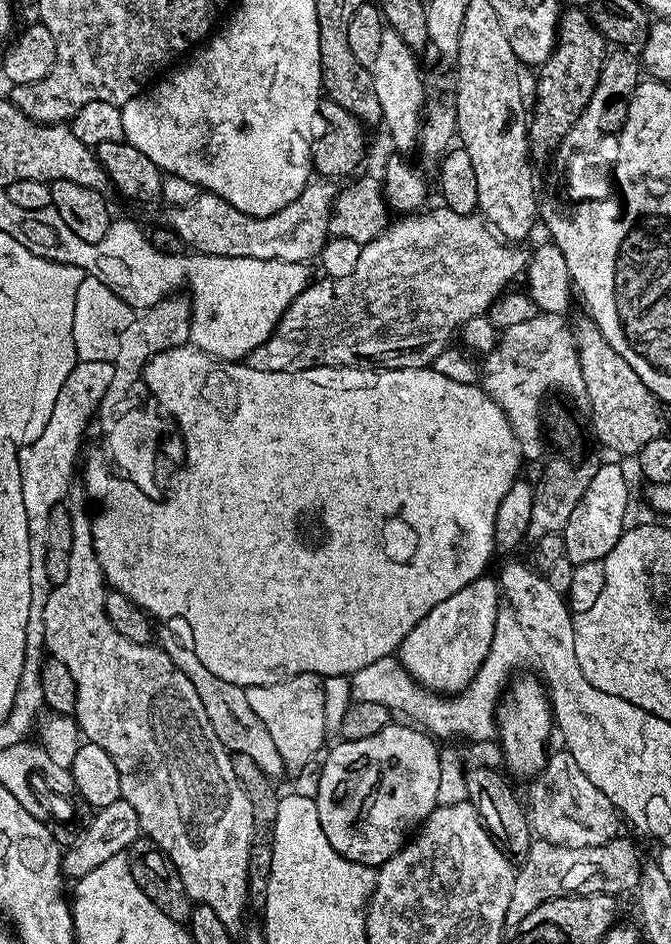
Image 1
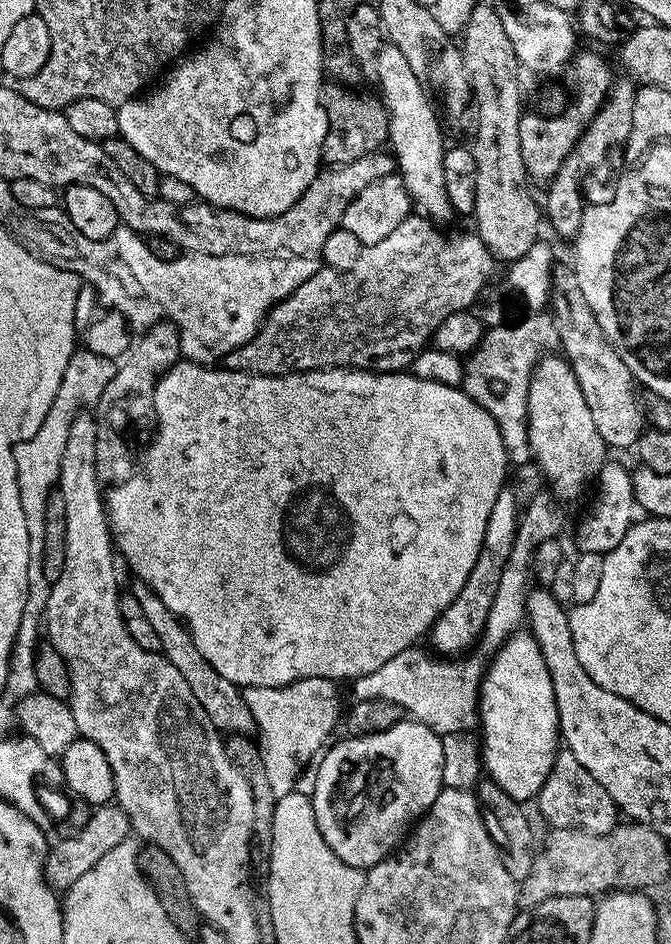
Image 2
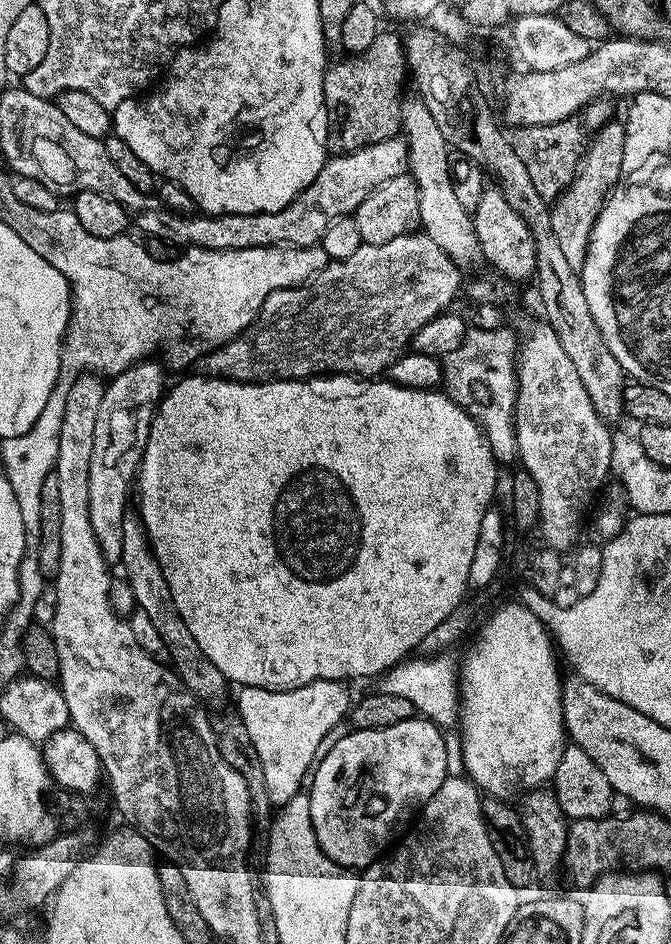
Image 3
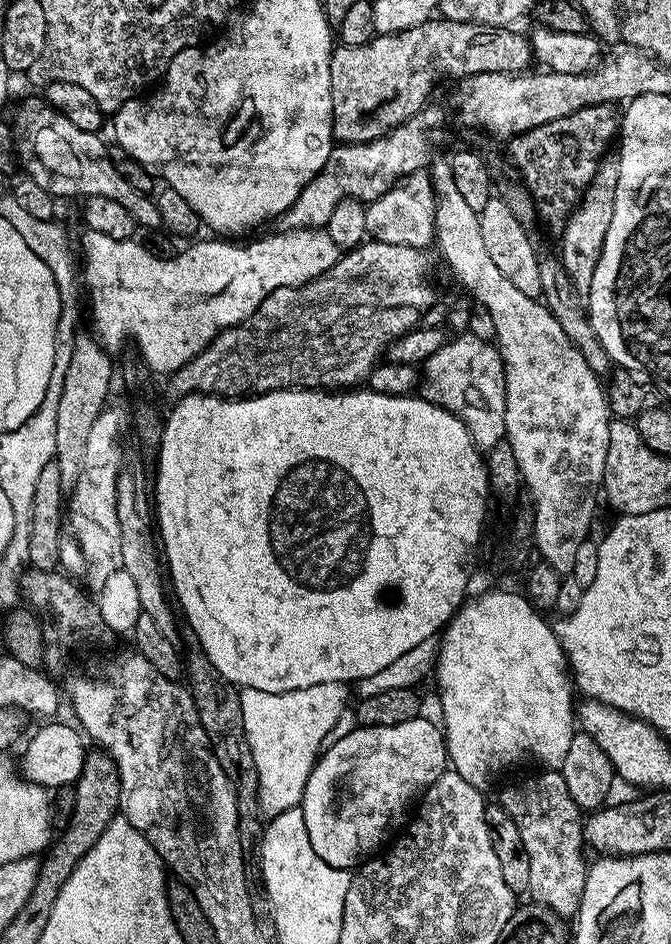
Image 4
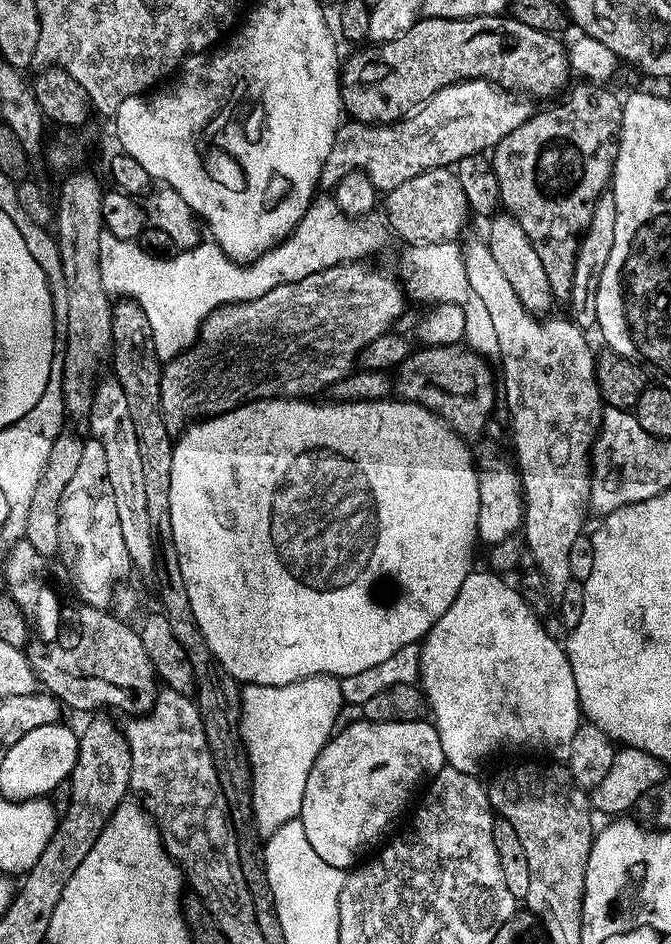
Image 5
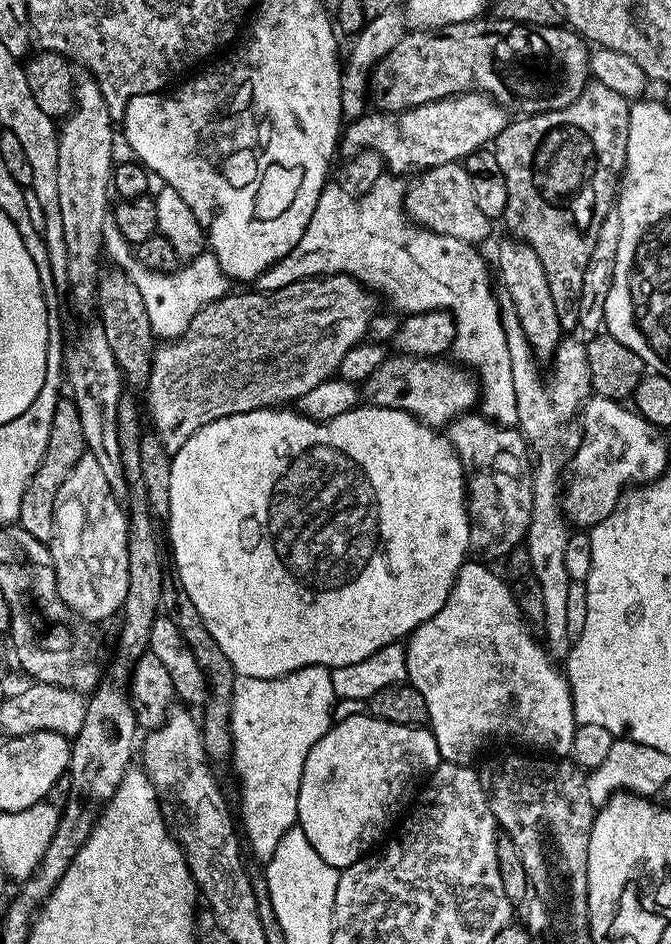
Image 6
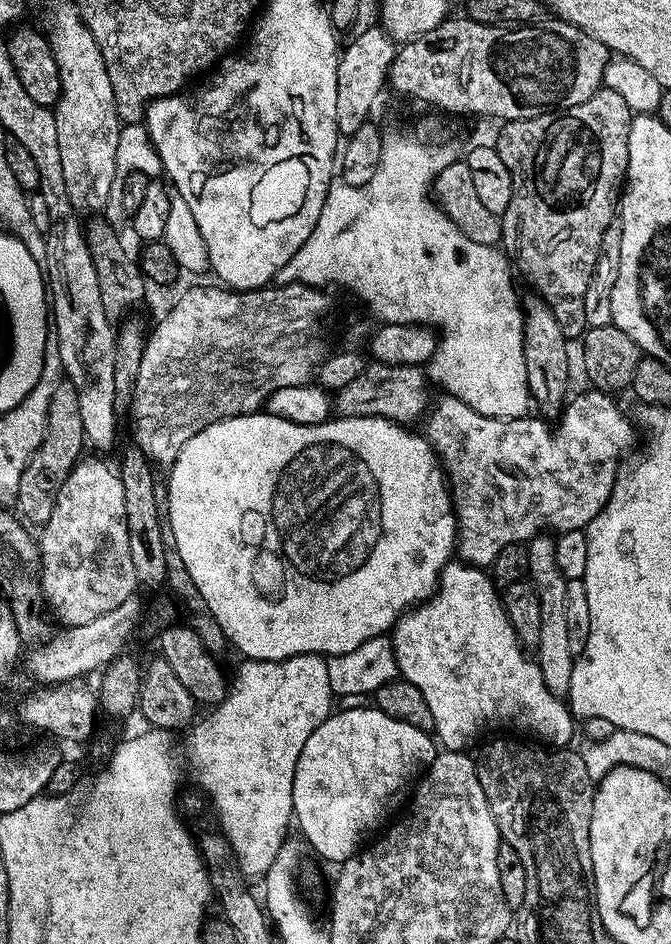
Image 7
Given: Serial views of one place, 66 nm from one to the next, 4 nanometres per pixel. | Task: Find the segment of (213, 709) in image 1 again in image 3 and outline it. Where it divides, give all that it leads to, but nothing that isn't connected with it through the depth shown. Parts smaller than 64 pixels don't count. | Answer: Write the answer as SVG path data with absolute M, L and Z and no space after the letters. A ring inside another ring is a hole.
M132 514L125 515L122 522L122 550L119 563L124 564L124 576L128 579L128 588L132 591L133 598L136 599L135 607L150 617L150 622L154 622L154 630L158 630L158 635L162 637L172 671L196 695L197 700L209 702L208 700L222 699L224 691L230 688L229 681L224 679L222 670L218 670L218 666L214 666L214 662L210 662L210 658L202 654L202 646L194 642L190 626L186 626L182 614L178 614L178 606L174 606L170 586L152 552L152 545L148 543L148 533L139 519Z

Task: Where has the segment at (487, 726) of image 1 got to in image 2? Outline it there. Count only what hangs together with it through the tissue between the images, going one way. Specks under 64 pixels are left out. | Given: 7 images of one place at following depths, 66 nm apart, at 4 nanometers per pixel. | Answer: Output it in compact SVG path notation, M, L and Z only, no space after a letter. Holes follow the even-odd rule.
M487 626L483 627L479 640L465 656L443 658L432 655L413 646L390 658L383 666L378 666L370 674L353 681L353 697L366 701L383 698L395 702L421 724L443 735L450 732L471 731L479 721L480 683L484 676L476 676L482 664L489 664L482 646L488 636Z

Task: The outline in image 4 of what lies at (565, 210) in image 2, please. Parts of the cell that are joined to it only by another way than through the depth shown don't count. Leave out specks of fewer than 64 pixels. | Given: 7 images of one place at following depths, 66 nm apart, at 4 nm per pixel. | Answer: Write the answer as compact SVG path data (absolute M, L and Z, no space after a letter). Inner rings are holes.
M605 158L600 161L594 178L588 184L584 197L576 208L568 215L560 236L558 255L564 264L566 274L570 274L570 282L574 282L576 291L586 294L590 290L590 282L594 278L594 266L598 266L598 258L602 254L602 242L606 242L606 230L610 230L610 218L614 216L614 194L618 194L619 159Z

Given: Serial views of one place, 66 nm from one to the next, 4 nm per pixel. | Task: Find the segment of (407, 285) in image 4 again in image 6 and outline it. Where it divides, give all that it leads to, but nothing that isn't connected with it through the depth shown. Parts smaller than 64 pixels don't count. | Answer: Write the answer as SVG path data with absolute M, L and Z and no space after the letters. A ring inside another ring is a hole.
M325 276L323 278L309 278L299 280L285 288L279 288L273 292L262 292L259 290L251 290L252 292L240 292L223 296L221 300L217 300L215 304L205 304L200 309L200 313L193 318L190 326L184 332L183 336L177 336L171 342L164 342L153 351L152 369L150 370L150 378L146 385L146 393L148 392L148 414L152 418L151 427L157 436L160 437L162 446L166 446L166 450L170 454L182 446L186 446L186 442L198 430L202 430L202 426L206 426L210 422L214 422L218 418L226 418L234 414L246 414L253 412L259 408L275 408L277 406L288 406L293 402L298 402L302 394L306 394L309 390L314 390L314 386L318 386L318 382L335 377L339 370L339 363L345 357L346 352L359 344L369 334L368 327L372 324L372 319L376 316L376 300L377 293L367 289L364 285L359 284L353 276Z

